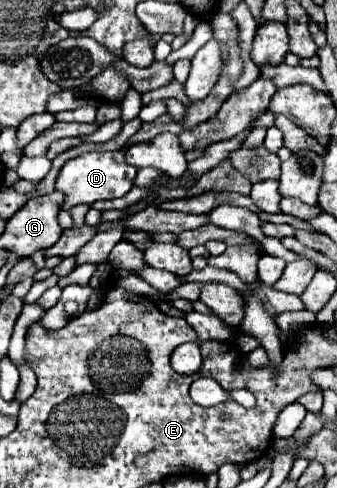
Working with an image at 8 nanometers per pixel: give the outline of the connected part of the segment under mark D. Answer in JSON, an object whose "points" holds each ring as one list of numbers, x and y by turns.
{"points":[[107,151,107,153,85,153,81,157,75,157,67,161,57,177,55,189,65,193,63,209,71,209,75,205,87,203,93,205,99,199,113,199,123,197,133,187,137,169,127,163,123,151]]}

